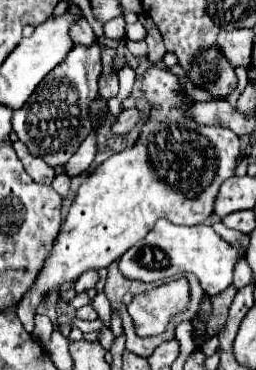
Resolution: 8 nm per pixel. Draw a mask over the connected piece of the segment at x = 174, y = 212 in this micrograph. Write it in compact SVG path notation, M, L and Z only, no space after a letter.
M152 66L144 74L142 92L150 102L150 116L142 128L138 144L110 156L90 176L84 178L76 198L72 200L68 216L62 222L62 228L46 260L36 274L36 280L16 304L16 316L22 320L22 326L28 332L32 332L34 328L34 312L48 290L60 286L62 282L76 282L76 278L80 278L84 270L108 268L116 258L120 258L120 254L124 254L124 250L128 250L128 246L134 246L140 238L144 238L144 234L154 226L158 218L168 218L174 224L186 226L202 224L212 214L212 202L216 198L216 190L220 188L220 182L234 174L234 160L240 154L240 138L228 128L200 126L196 122L190 122L190 118L184 114L184 108L192 100L182 94L178 78L168 68Z

